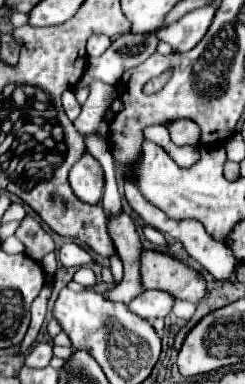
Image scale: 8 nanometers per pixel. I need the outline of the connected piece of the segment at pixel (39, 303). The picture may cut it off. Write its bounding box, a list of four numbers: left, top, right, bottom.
[20,273,52,353]

